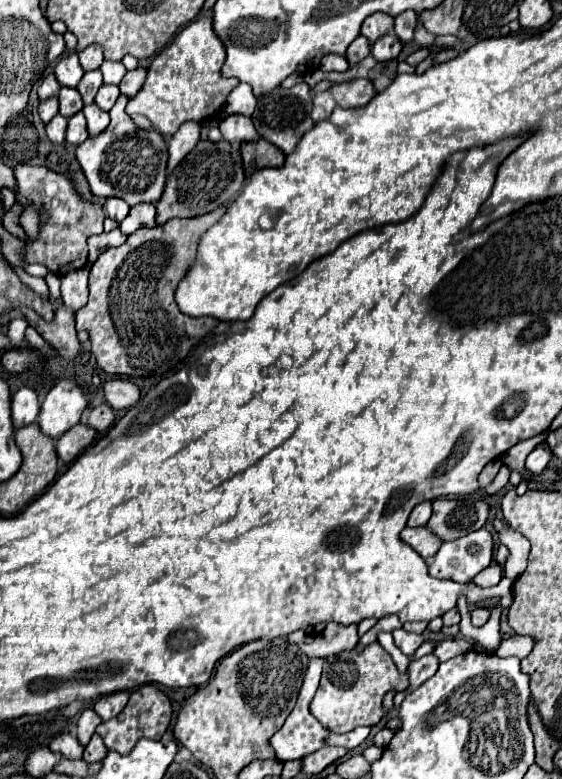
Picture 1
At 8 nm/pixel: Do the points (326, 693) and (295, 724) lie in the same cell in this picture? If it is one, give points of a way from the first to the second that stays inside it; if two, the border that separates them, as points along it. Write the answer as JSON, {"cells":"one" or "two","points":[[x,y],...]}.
{"cells":"two","points":[[324,659],[319,687],[309,706],[311,714],[325,728],[339,734],[350,732],[358,727],[371,728]]}

